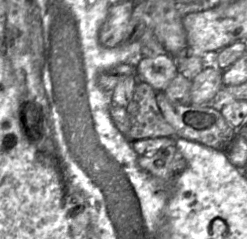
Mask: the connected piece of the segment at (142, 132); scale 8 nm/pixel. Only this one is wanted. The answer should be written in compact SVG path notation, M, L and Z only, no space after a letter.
M138 80L126 111L130 119L130 130L126 135L128 141L175 137L174 128L165 120L158 106L156 91L148 83Z

